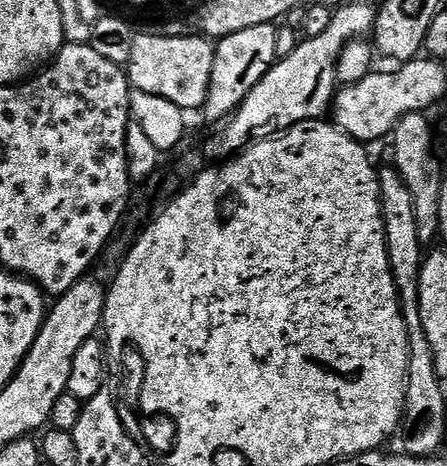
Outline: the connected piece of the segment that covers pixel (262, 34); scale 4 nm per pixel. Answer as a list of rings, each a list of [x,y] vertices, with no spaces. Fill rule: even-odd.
[[[258,24],[258,28],[242,28],[230,36],[219,39],[214,46],[214,68],[210,72],[210,88],[202,107],[208,122],[220,122],[232,117],[246,96],[270,72],[278,60],[276,54],[276,29],[273,24]]]

